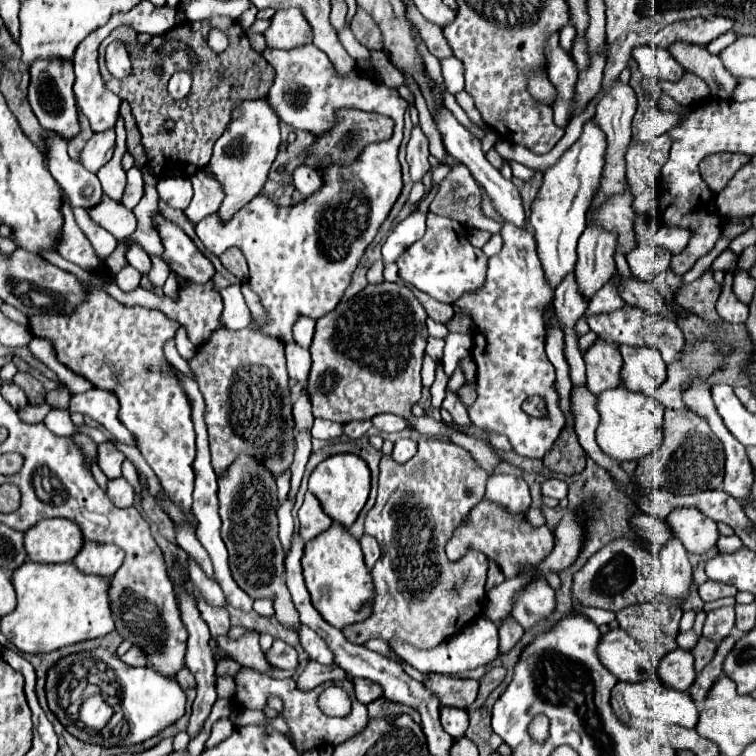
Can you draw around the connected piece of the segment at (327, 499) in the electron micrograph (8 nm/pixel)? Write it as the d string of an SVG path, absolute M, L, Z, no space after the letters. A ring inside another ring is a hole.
M342 453L342 455L332 455L328 459L324 459L310 475L308 481L308 489L318 497L318 501L322 503L324 511L338 523L342 523L344 527L350 527L360 509L364 507L368 493L370 493L370 469L366 465L366 461L354 453Z

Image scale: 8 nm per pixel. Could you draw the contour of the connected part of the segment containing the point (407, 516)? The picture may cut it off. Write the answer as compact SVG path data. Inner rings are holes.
M422 439L418 443L418 453L406 461L404 465L396 463L390 455L384 455L382 461L380 461L380 481L378 481L378 499L376 499L376 505L368 511L366 515L366 523L364 523L364 535L372 535L376 537L376 541L380 543L380 559L376 561L374 569L370 571L372 575L372 585L374 585L374 597L372 597L372 615L368 619L364 619L364 623L352 623L352 627L344 627L344 635L348 641L356 643L356 645L364 645L366 641L370 639L382 639L382 641L388 641L388 639L404 639L406 643L412 643L414 647L420 647L420 649L432 649L436 645L440 645L442 641L446 641L448 637L460 633L466 625L470 625L474 621L474 617L480 617L482 613L482 601L484 601L484 585L486 585L486 571L488 571L488 563L486 563L486 557L480 553L480 551L466 551L466 555L462 559L458 559L456 563L448 561L446 553L444 553L444 547L448 543L448 539L454 535L454 531L466 521L470 509L482 501L484 497L484 487L486 487L486 479L488 479L488 473L476 463L476 459L462 447L454 445L452 441L442 441L442 439ZM458 575L460 575L460 593L454 593L454 585L458 583Z

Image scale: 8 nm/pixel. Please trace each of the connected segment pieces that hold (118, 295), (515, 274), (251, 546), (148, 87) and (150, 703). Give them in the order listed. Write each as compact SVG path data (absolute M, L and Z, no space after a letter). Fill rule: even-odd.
M42 251L41 256L60 269L64 269L64 271L76 275L76 277L78 277L80 281L84 281L84 283L86 283L88 279L92 279L92 283L96 283L96 287L104 287L104 291L108 291L108 295L112 295L116 301L120 301L120 303L124 303L124 305L130 305L130 307L132 307L132 305L144 305L144 307L150 307L150 309L160 309L160 311L164 311L170 319L176 319L178 323L182 323L182 325L186 327L188 339L190 339L194 345L204 343L204 341L210 337L212 331L216 331L216 329L222 327L222 325L220 325L222 299L220 299L220 293L214 291L212 283L204 283L204 285L188 283L184 289L178 291L178 295L180 295L178 301L172 301L170 297L158 297L158 295L154 295L152 291L142 289L142 287L138 287L138 289L134 289L134 291L130 291L130 293L124 293L124 291L118 289L118 285L116 285L116 281L114 281L112 277L108 277L108 279L96 279L96 273L86 271L86 269L82 269L82 267L78 267L78 265L66 261L66 259L62 258L56 251Z
M504 223L500 235L502 235L504 245L502 245L502 251L492 257L492 263L488 269L488 279L486 279L484 287L480 287L480 291L472 291L472 295L462 295L454 303L456 307L460 307L464 311L464 315L468 315L472 319L476 333L486 333L484 351L472 351L472 359L478 365L478 375L476 375L478 399L468 409L468 415L470 415L470 421L478 429L506 435L510 439L512 449L518 455L530 457L530 459L542 459L552 449L552 445L558 439L558 433L564 425L564 415L558 409L558 393L554 389L554 383L556 383L554 367L544 353L544 337L546 337L544 305L552 303L552 291L548 289L540 259L536 255L534 235L530 231L524 231L510 223ZM532 395L540 395L546 401L548 415L544 419L534 419L522 411L522 403Z
M240 455L238 461L218 479L218 501L222 517L222 539L230 555L230 571L234 581L252 599L274 595L274 611L282 625L298 629L300 619L292 607L290 593L284 583L284 551L278 541L278 519L276 519L276 481L260 467L252 457Z
M212 17L200 23L184 23L174 27L166 35L154 35L152 43L144 49L136 45L136 31L130 27L118 27L100 44L100 73L104 79L104 85L116 93L120 99L126 99L132 107L132 115L136 119L138 131L142 135L142 147L146 151L146 167L158 177L192 177L196 171L204 169L212 157L212 145L216 139L224 133L224 129L230 123L230 113L234 107L238 107L244 99L256 99L264 97L272 83L274 83L274 69L268 65L268 61L262 57L262 53L254 51L248 43L246 33L242 27L234 21L234 39L230 41L228 49L224 53L216 53L208 47L208 31L212 27L220 27L226 35L232 37L232 21L226 17ZM113 41L122 41L128 49L130 61L132 61L132 73L124 79L116 79L108 73L104 65L104 51ZM168 41L180 41L188 43L190 47L196 49L198 55L198 65L190 67L186 71L192 71L192 91L182 99L174 101L168 95L168 79L176 71L184 69L168 69L168 55L158 53L158 47L162 47ZM162 67L164 73L156 75L154 69ZM166 119L174 121L174 129L166 129L164 123Z
M94 649L92 655L96 661L106 663L116 673L116 679L124 691L124 719L128 721L130 731L124 737L122 745L142 743L142 741L158 735L160 731L164 731L168 725L176 723L184 715L186 693L182 691L182 687L176 681L152 671L150 667L128 667L118 657L114 657L112 653L108 653L104 649Z

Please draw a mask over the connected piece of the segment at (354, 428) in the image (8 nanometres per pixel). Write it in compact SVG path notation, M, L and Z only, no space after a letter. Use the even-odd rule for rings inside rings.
M350 421L344 425L344 433L350 439L360 439L362 435L366 435L372 429L372 421Z

